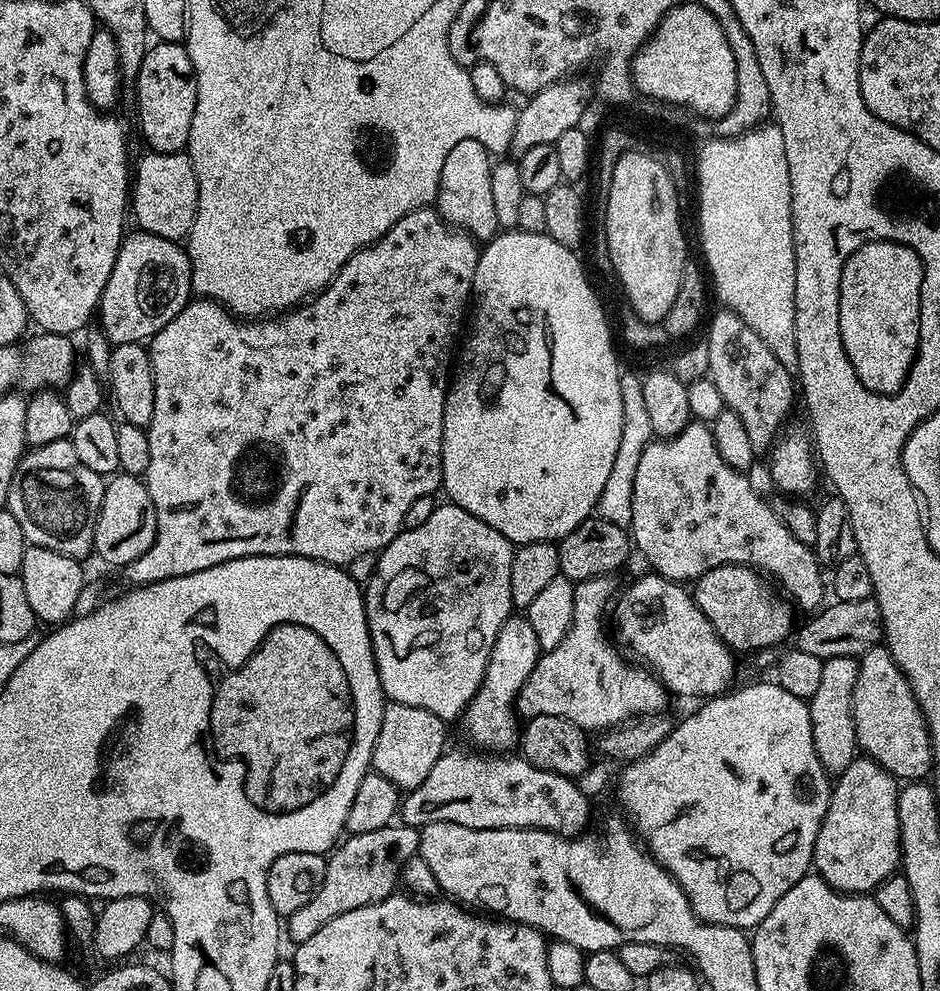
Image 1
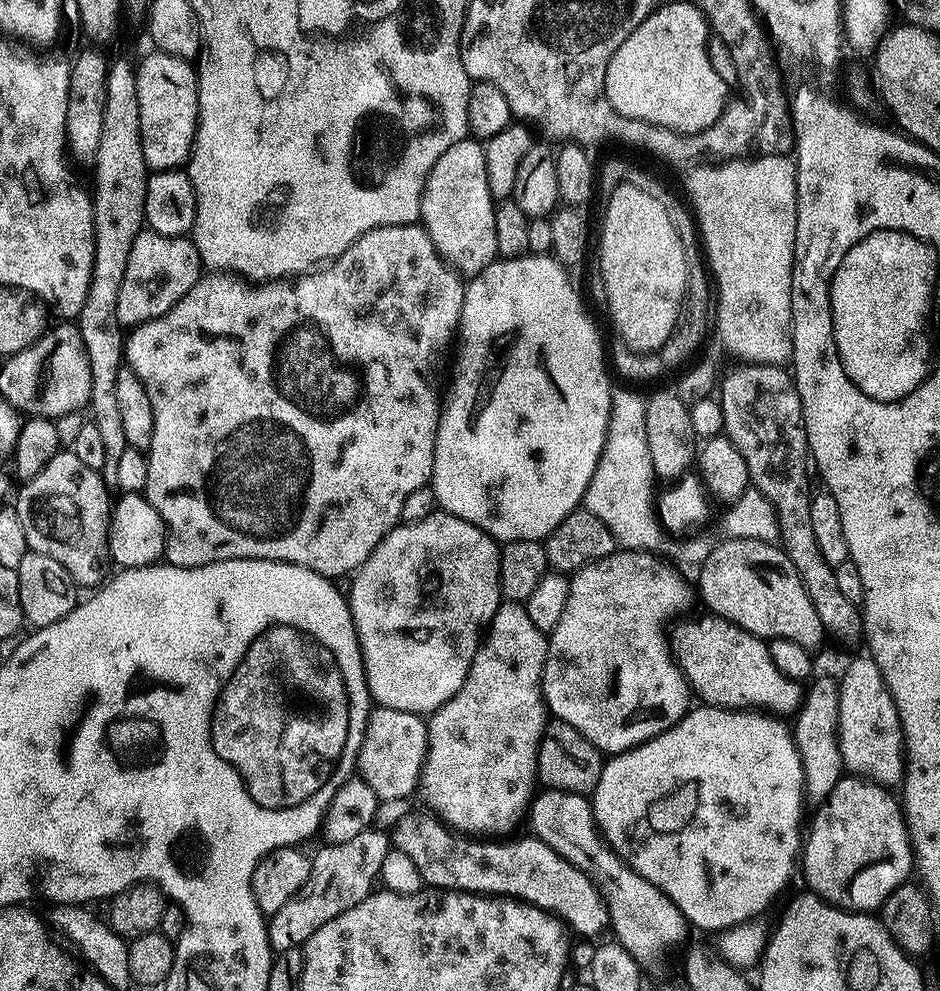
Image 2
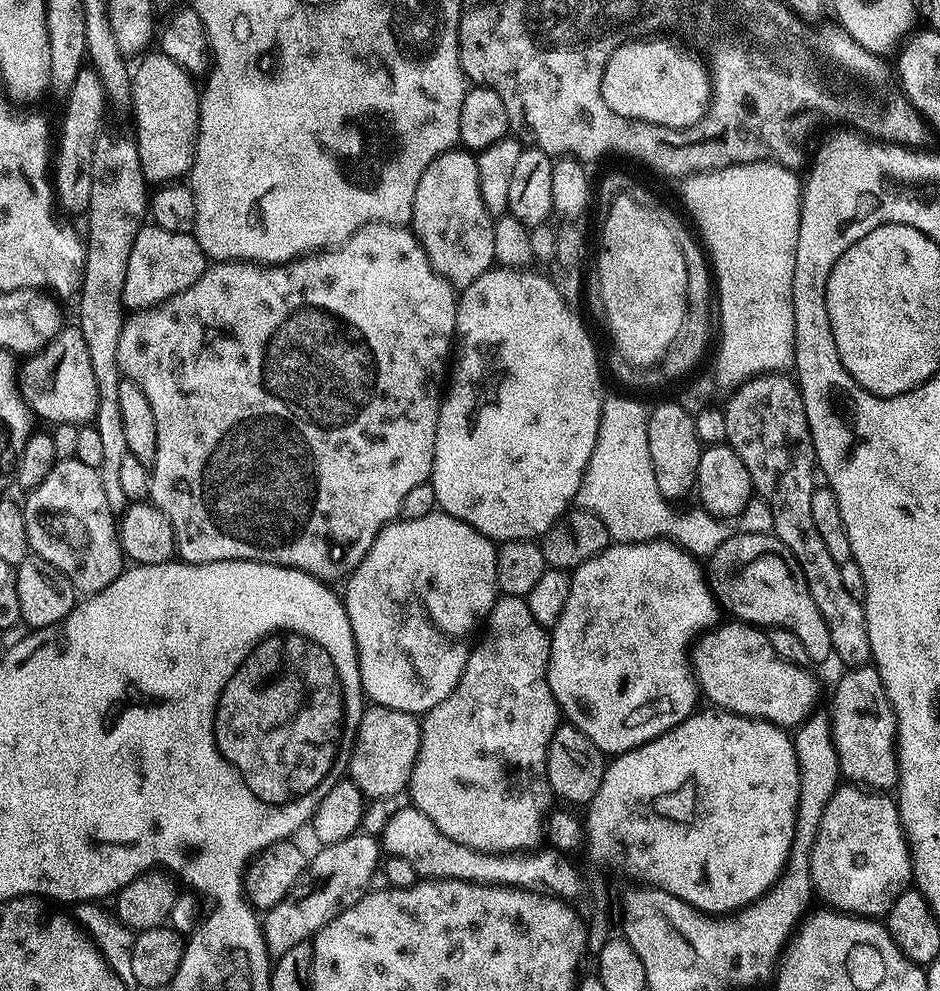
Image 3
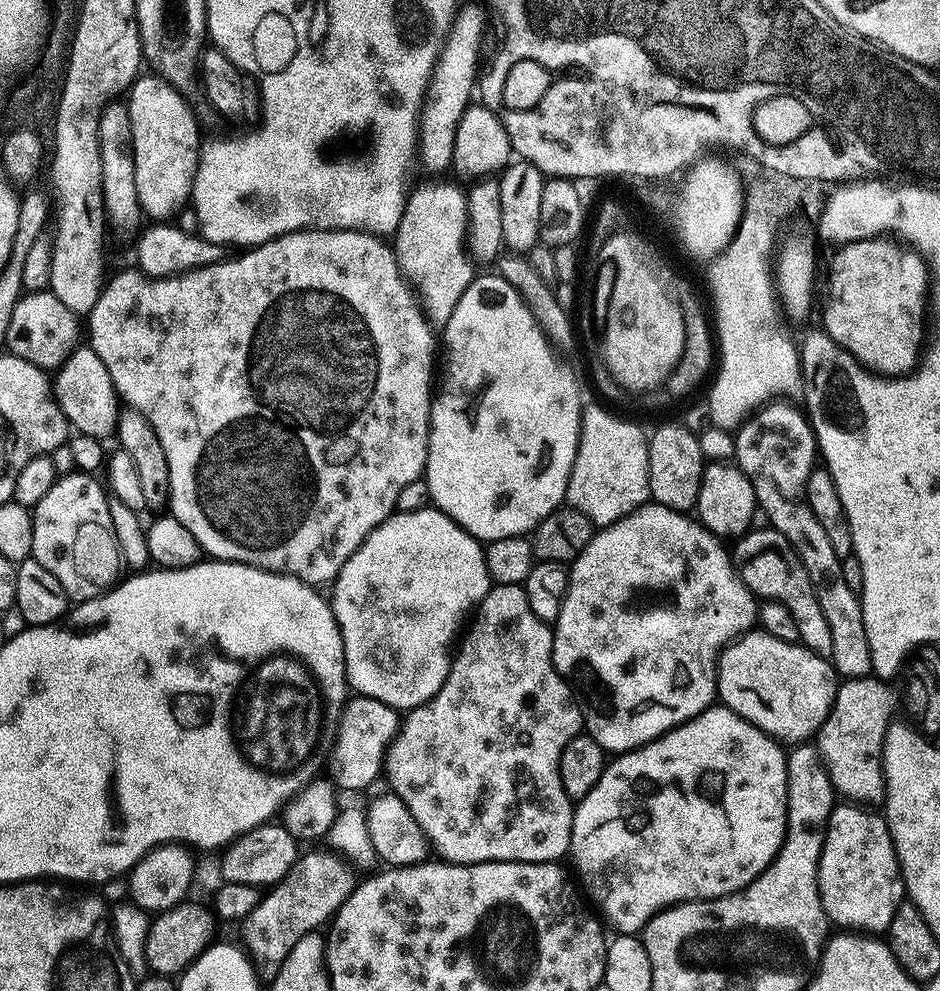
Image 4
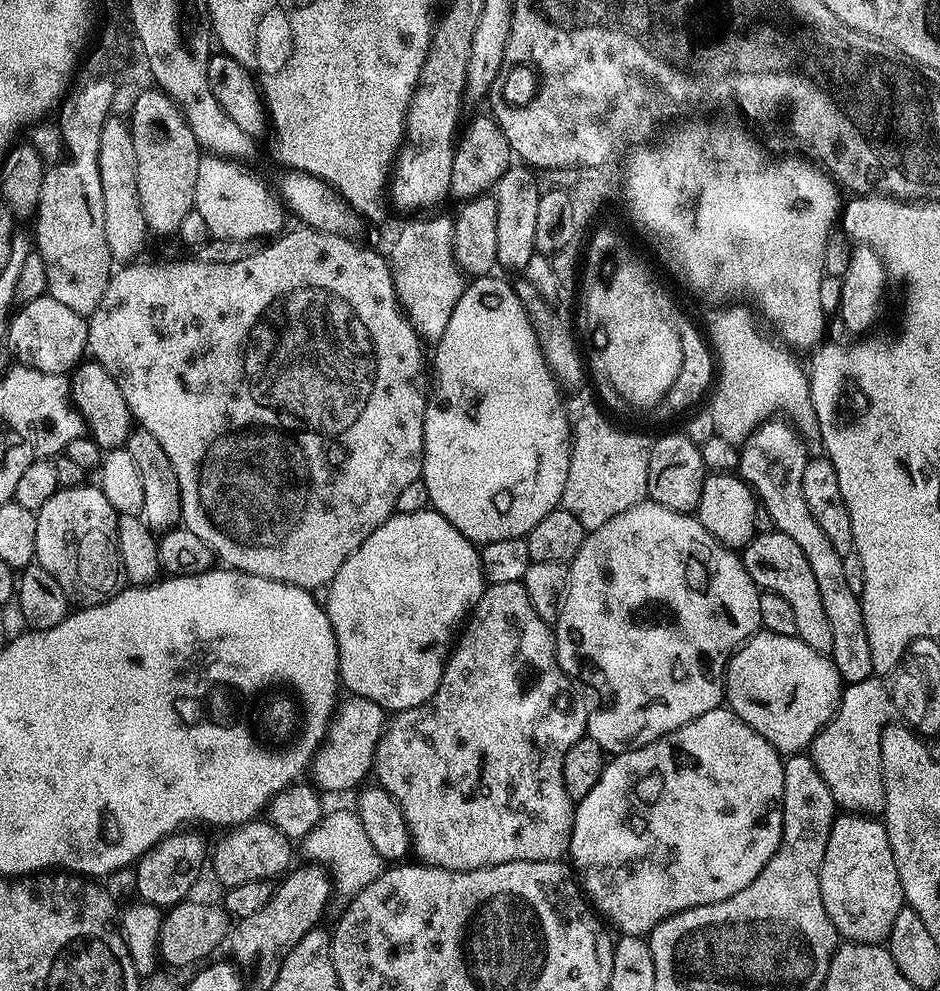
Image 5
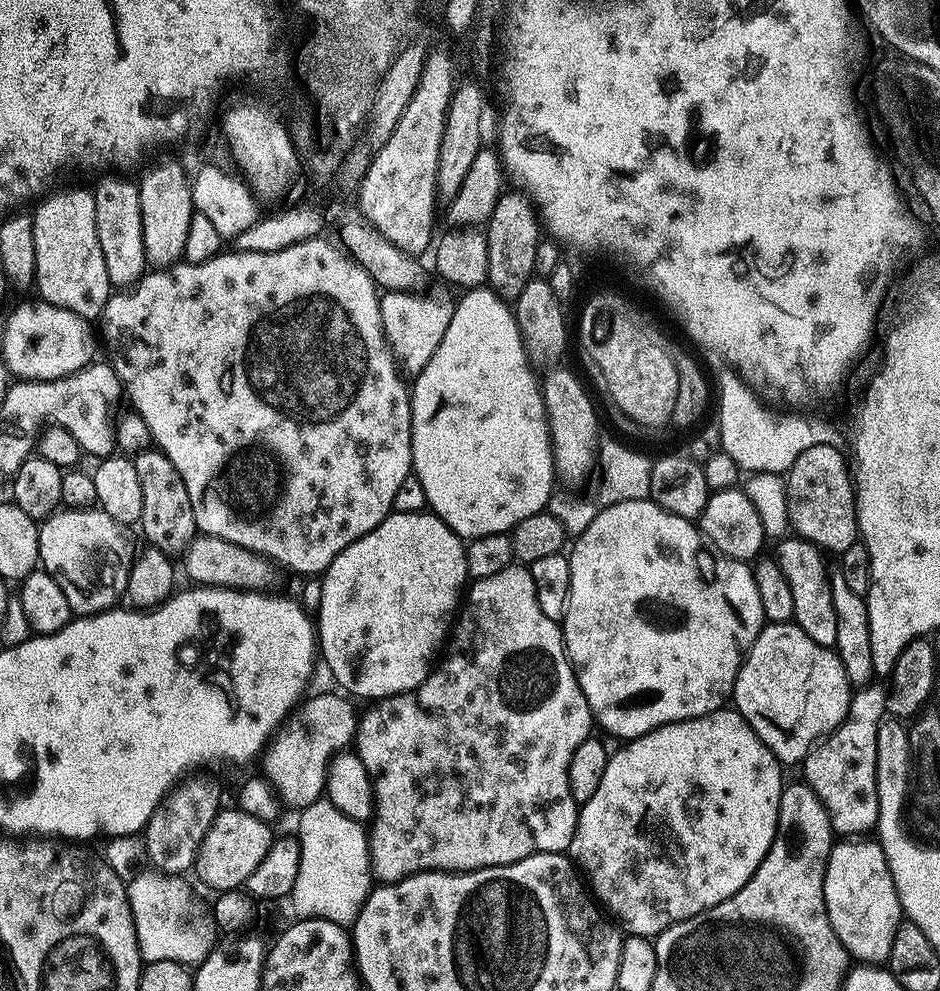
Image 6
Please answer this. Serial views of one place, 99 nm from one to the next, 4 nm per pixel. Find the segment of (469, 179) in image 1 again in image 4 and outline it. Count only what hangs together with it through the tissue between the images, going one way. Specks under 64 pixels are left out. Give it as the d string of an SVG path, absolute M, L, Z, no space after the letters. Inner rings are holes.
M432 180L429 184L418 185L417 188L415 185L409 191L400 225L394 233L394 251L400 268L418 289L431 321L440 326L448 323L448 319L454 314L454 306L458 306L458 298L462 298L474 279L474 260L466 247L468 231L468 198L463 187L460 189L448 180Z

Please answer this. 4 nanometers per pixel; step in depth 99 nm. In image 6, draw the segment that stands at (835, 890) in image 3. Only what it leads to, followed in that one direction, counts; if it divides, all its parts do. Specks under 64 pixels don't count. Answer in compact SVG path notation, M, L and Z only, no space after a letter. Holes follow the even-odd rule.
M840 838L833 843L824 875L824 897L830 926L853 961L883 965L902 922L900 899L890 878L886 854L876 838Z

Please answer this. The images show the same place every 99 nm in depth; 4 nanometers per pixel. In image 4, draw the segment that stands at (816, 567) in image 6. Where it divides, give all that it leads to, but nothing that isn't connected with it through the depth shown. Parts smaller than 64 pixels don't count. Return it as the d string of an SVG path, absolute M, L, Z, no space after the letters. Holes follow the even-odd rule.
M771 526L763 527L745 532L743 536L735 541L736 549L731 549L730 557L741 583L752 592L754 597L759 598L761 601L776 601L784 606L786 610L790 610L790 614L794 614L794 622L798 622L800 643L805 648L809 648L814 654L825 658L831 657L834 645L830 638L830 625L826 622L826 614L822 614L822 606L818 606L818 598L814 594L812 583L802 566L800 556L790 546L790 542L786 542L786 538L782 534L778 534Z

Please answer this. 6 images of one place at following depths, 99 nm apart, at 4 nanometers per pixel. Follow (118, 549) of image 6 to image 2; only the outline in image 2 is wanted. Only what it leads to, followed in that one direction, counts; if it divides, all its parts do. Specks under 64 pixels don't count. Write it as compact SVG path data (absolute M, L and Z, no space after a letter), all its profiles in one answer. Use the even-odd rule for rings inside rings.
M61 450L46 462L41 472L19 487L14 507L29 549L50 554L54 562L66 566L66 574L78 586L99 585L105 579L104 563L107 565L110 560L108 526L113 506L113 501L108 500L109 485L103 475L90 470L72 451Z

